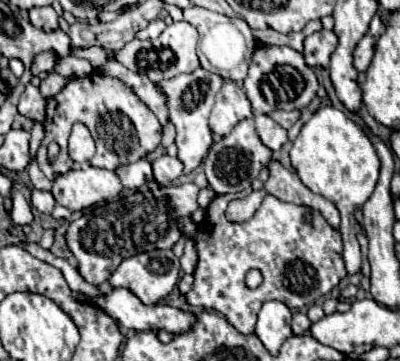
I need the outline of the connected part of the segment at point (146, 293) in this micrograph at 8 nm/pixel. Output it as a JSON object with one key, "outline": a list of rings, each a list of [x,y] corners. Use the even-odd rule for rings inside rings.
{"outline":[[[151,250],[151,252],[141,252],[135,254],[127,260],[123,260],[119,264],[119,268],[113,272],[113,276],[109,278],[109,286],[117,288],[117,286],[125,286],[129,288],[143,304],[157,304],[159,300],[167,298],[171,294],[171,290],[175,288],[175,284],[179,282],[179,258],[171,252],[171,250]]]}

